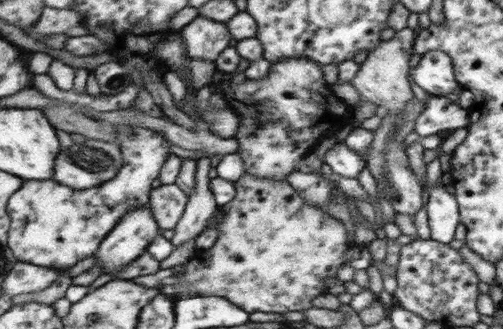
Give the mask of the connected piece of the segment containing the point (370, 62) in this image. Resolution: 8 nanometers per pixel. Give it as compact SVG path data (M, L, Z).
M405 27L398 30L390 40L380 42L368 52L364 61L359 64L359 70L350 80L361 99L379 107L380 115L383 115L383 112L402 113L407 102L412 100L412 92L406 80L406 70L408 70L406 56L412 54L412 40L414 40L412 29Z

